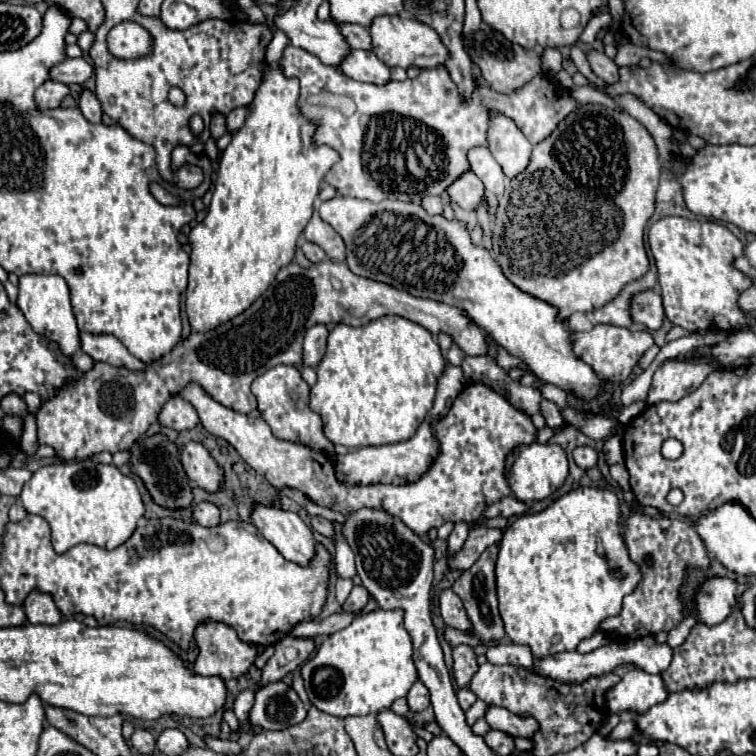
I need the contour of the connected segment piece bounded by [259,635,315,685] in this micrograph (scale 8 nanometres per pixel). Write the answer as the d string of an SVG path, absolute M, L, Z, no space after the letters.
M287 635L285 639L281 639L275 645L275 655L263 667L263 675L261 675L261 683L259 685L283 679L287 673L291 673L299 665L303 665L307 661L307 657L313 653L313 649L315 649L315 641L313 639Z

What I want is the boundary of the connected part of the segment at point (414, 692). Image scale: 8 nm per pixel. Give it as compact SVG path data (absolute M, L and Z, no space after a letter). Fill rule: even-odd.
M417 681L417 683L409 689L409 693L407 693L407 701L409 701L409 709L411 709L411 711L423 711L423 709L427 709L427 707L431 705L427 687L425 687L421 681Z

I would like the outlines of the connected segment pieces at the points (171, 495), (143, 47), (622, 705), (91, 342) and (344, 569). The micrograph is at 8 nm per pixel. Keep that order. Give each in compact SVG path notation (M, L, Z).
M155 433L151 437L143 435L129 447L129 453L131 453L131 457L129 457L131 473L135 473L143 481L145 489L149 491L151 499L157 505L161 505L163 509L175 509L175 511L191 507L193 491L191 491L187 473L181 465L181 453L179 453L177 445L167 439L167 435L163 435L163 433Z
M127 21L111 29L107 45L109 52L117 59L139 59L151 53L153 37L139 23Z
M629 669L623 679L607 691L607 707L611 713L647 713L657 703L667 699L667 689L661 675L649 675L641 669Z
M81 333L81 349L85 349L87 355L91 355L95 361L105 361L115 367L125 369L143 369L143 361L133 357L127 347L113 335L91 335Z
M341 539L337 541L337 553L335 553L335 569L339 577L349 577L353 579L357 575L355 571L355 557L351 547Z

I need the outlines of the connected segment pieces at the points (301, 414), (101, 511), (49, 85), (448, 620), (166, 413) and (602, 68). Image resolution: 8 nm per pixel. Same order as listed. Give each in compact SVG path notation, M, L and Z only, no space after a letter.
M277 365L259 375L251 383L251 391L259 403L261 417L271 427L273 435L279 439L303 443L315 451L325 453L327 457L335 457L333 443L323 435L323 421L317 413L309 409L309 385L303 381L299 367L295 365Z
M89 459L43 465L41 469L37 469L33 473L31 481L25 483L25 487L19 495L19 501L27 513L39 515L49 523L51 543L57 553L65 553L79 543L89 543L89 545L97 545L103 549L115 549L115 547L123 545L123 541L127 541L127 537L131 537L131 533L137 527L137 521L145 513L141 495L131 477L121 475L115 465L95 465Z
M45 81L37 93L35 93L35 101L39 105L39 109L55 109L61 105L63 97L69 95L69 87L59 83L59 81Z
M451 589L441 591L441 595L439 595L439 611L441 611L441 617L443 617L445 625L455 627L455 629L465 631L465 633L471 631L471 623L467 619L463 603Z
M175 395L163 405L159 413L159 421L163 427L185 431L185 429L193 429L199 423L199 415L189 401L183 401L183 397Z
M591 49L587 53L587 59L589 59L589 65L593 69L593 73L603 79L605 83L615 83L619 79L619 67L601 51L597 49Z

